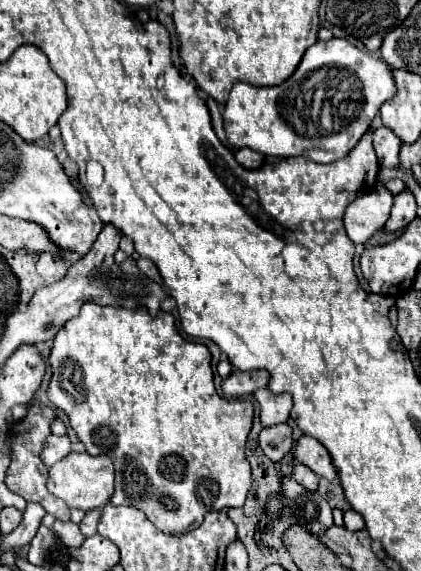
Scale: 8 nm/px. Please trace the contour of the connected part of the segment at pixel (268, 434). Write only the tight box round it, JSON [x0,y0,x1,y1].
[259,423,293,461]

